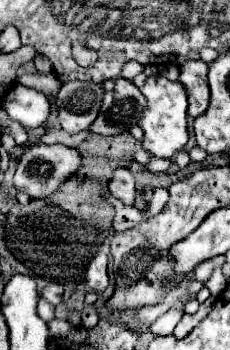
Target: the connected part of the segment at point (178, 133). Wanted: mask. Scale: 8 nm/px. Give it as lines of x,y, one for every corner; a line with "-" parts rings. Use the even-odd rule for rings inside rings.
150,75
146,83
140,87
140,93
144,93
148,105
144,113
140,115
138,125
144,129
142,147
156,159
170,159
176,151
180,151
188,141
188,121
186,121
186,89
184,85
178,85
174,81
168,81
164,75

